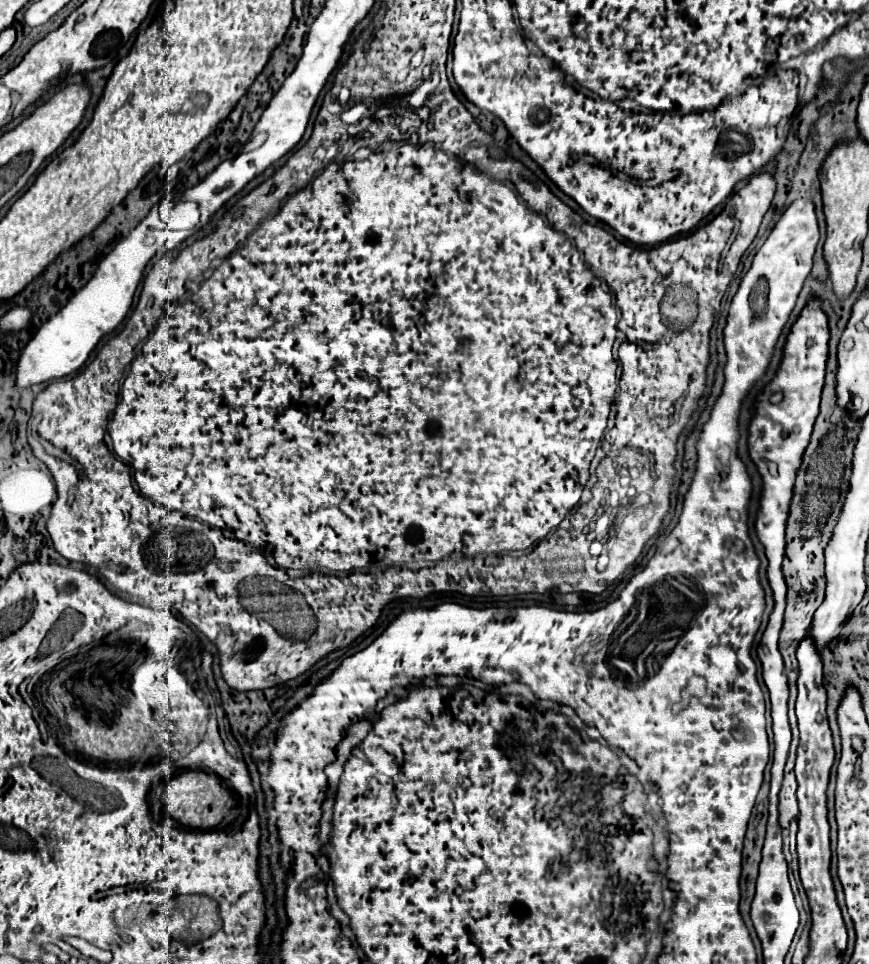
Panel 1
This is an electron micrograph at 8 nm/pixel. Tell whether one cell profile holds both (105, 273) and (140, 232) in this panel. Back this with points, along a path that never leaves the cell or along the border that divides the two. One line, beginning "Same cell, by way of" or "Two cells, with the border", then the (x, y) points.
Same cell, by way of (107, 266)

